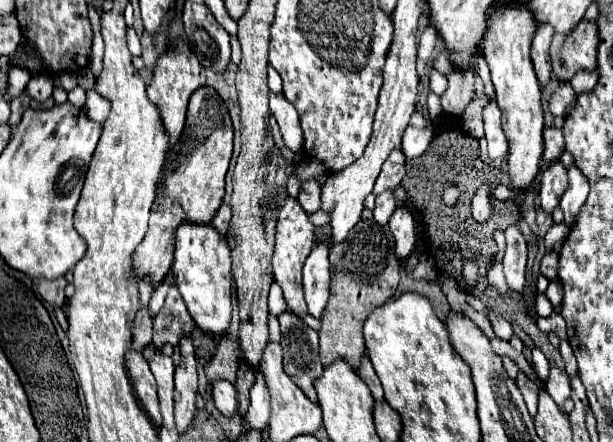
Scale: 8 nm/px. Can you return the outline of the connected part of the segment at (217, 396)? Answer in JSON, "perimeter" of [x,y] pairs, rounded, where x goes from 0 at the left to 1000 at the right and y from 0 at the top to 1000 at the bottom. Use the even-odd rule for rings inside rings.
{"perimeter":[[[372,860],[346,864],[346,900],[349,919],[362,932],[362,941],[375,946],[385,937],[385,882]]]}

